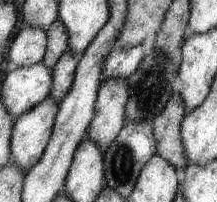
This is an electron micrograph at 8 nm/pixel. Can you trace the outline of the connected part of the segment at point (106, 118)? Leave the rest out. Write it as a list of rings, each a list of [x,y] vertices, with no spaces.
[[[123,78],[105,79],[101,85],[98,97],[96,115],[89,127],[89,140],[94,141],[105,153],[107,148],[116,140],[119,132],[128,121],[126,105],[130,96],[130,85]]]

